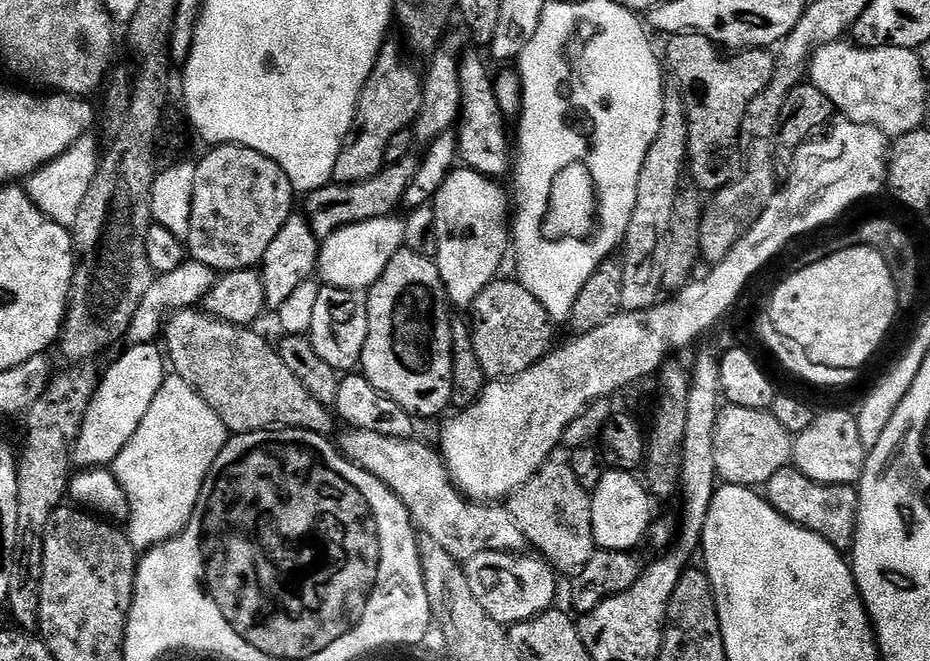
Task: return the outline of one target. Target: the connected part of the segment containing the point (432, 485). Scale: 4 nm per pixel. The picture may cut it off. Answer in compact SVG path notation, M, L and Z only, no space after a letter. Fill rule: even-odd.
M369 428L345 431L342 451L353 464L378 478L406 506L412 522L423 535L434 538L454 559L466 562L483 552L520 552L526 541L510 510L500 502L468 499L453 484L444 457L420 438L403 440Z

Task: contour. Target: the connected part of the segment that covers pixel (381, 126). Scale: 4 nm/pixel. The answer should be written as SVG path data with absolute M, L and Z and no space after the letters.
M386 42L380 47L374 70L370 78L366 78L366 86L362 86L352 129L344 139L344 145L338 154L338 162L334 162L332 178L337 184L362 182L378 174L386 163L384 155L390 138L394 138L398 130L412 128L420 116L424 81L421 73L416 73L404 61L405 49L397 44Z

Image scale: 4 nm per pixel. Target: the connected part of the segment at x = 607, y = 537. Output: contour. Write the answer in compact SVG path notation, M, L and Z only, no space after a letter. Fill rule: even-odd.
M608 468L590 495L591 521L597 547L601 551L608 549L625 552L637 549L643 536L645 538L649 533L654 520L652 518L654 502L643 481L635 473Z

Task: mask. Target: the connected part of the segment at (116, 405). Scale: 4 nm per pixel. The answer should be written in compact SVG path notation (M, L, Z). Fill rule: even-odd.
M155 343L132 344L129 349L129 352L122 353L105 372L103 369L94 398L86 410L86 418L82 418L82 426L74 449L75 463L81 469L103 468L114 463L118 454L122 454L126 442L130 442L130 438L134 438L134 430L138 430L138 426L142 426L142 418L146 418L146 410L150 410L150 402L154 402L158 390L164 385L166 379L165 353Z

